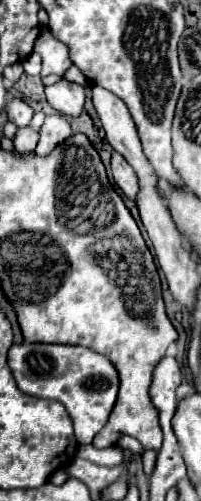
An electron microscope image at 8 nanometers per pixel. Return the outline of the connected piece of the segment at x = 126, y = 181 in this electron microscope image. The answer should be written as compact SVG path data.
M113 153L113 157L111 157L111 173L113 173L117 187L123 191L123 195L127 195L133 203L137 203L139 179L137 179L133 167L119 153Z

